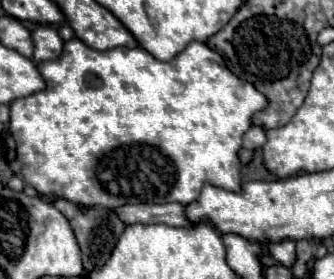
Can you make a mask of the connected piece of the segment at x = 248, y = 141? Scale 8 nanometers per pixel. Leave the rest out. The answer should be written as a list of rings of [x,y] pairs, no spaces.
[[[252,126],[244,138],[242,138],[242,148],[248,148],[248,150],[256,150],[256,148],[262,148],[262,144],[266,142],[266,134],[260,126]]]

